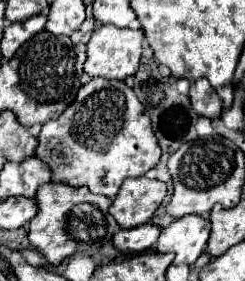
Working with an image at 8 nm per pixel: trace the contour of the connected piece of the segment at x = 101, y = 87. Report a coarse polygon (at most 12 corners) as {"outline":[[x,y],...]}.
{"outline":[[93,78],[35,156],[51,182],[113,200],[157,166],[151,118]]}

